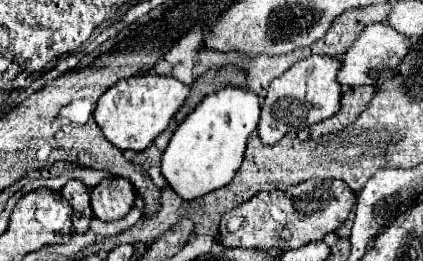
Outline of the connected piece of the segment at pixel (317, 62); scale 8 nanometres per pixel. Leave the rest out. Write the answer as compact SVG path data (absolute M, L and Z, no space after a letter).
M310 55L294 63L286 73L276 77L262 103L258 121L258 137L262 143L278 143L288 133L298 133L304 127L328 119L340 107L340 85L336 81L340 61L322 55Z

